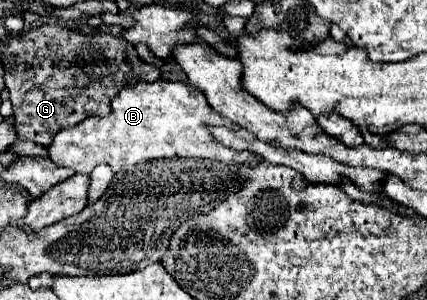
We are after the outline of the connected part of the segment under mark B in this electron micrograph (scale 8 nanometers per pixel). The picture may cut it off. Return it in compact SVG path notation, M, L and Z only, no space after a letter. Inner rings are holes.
M163 78L155 82L137 82L135 86L123 88L123 92L113 98L111 108L111 114L105 118L89 116L77 126L59 130L49 146L49 158L79 174L89 174L99 164L109 164L113 172L121 172L139 162L173 156L209 158L223 164L247 164L255 158L251 152L237 152L213 138L209 126L225 126L229 130L239 130L241 126L215 114L203 92L189 84Z

